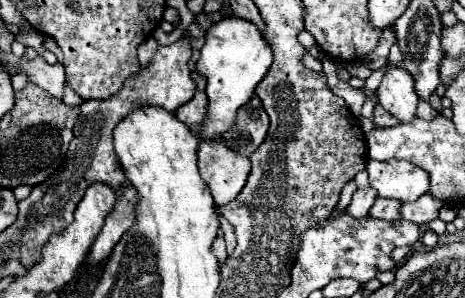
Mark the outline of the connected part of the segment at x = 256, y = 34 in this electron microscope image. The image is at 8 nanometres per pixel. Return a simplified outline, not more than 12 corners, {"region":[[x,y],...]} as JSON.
{"region":[[240,17],[206,31],[204,141],[220,141],[272,65],[262,33]]}

